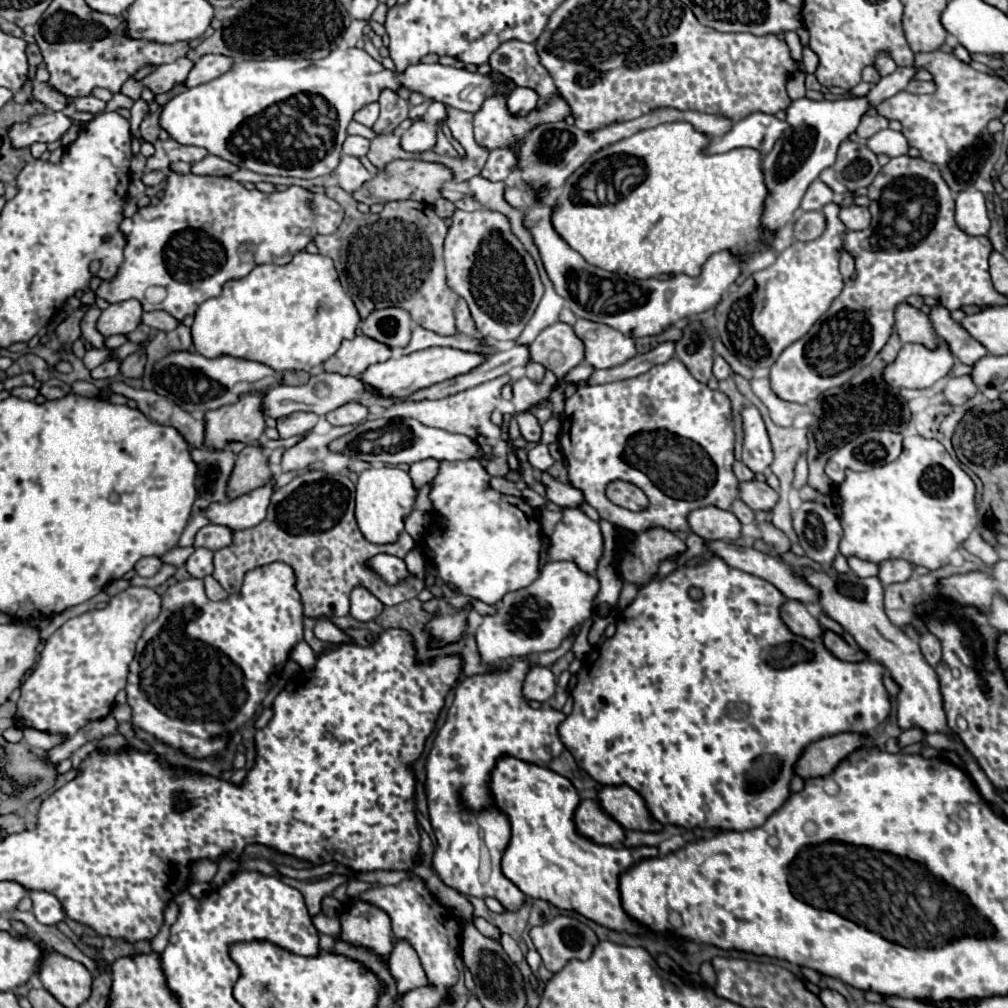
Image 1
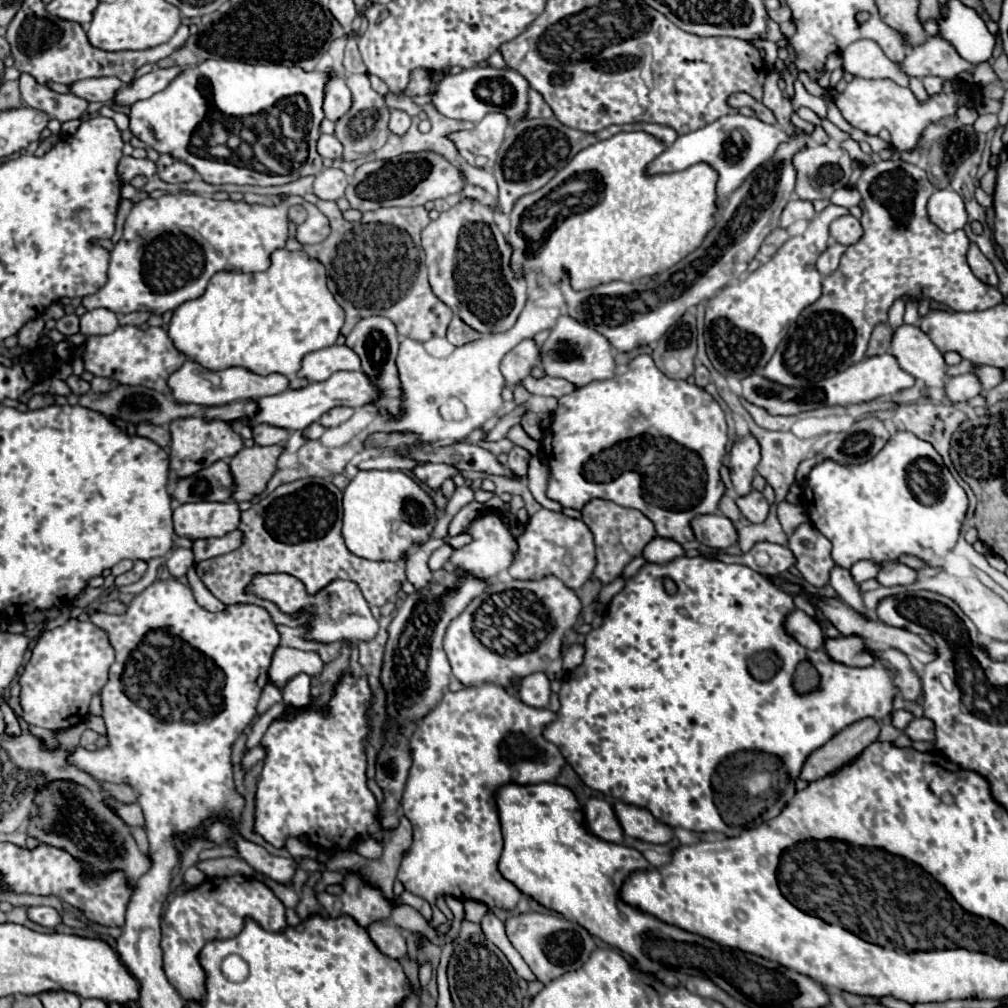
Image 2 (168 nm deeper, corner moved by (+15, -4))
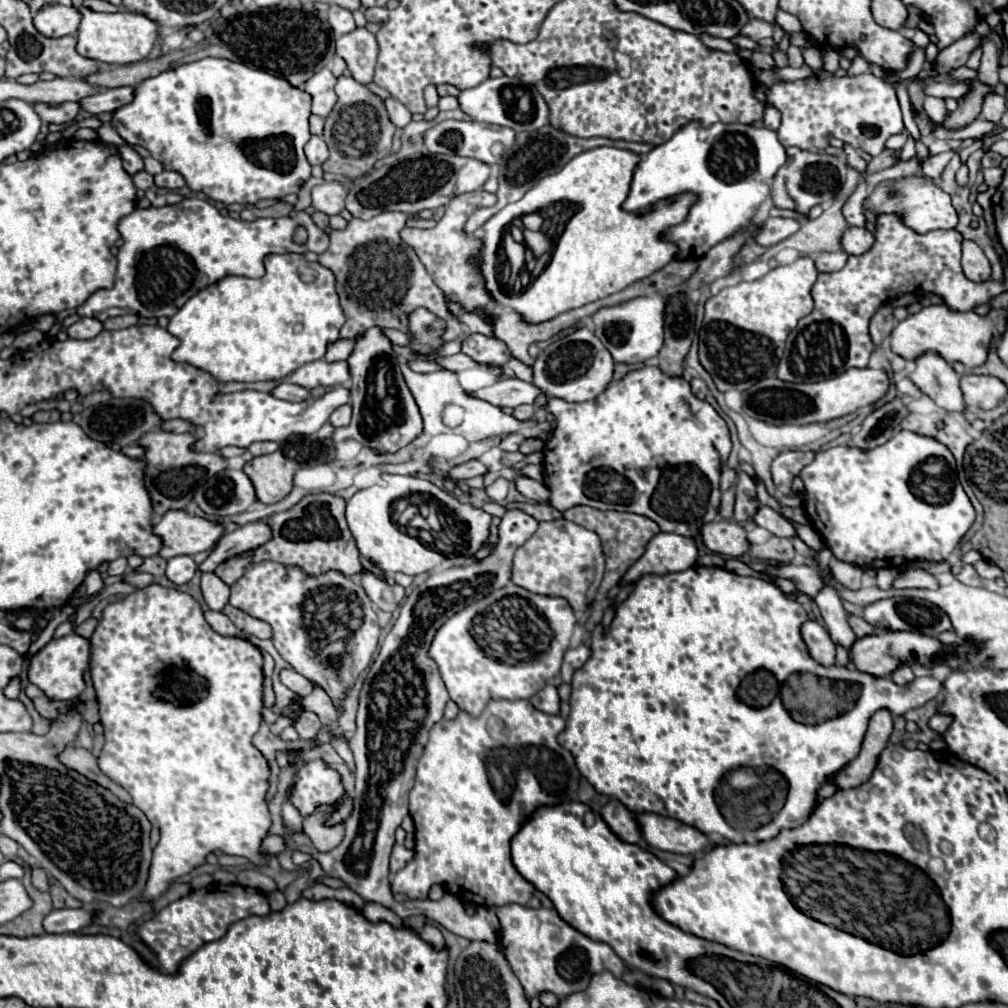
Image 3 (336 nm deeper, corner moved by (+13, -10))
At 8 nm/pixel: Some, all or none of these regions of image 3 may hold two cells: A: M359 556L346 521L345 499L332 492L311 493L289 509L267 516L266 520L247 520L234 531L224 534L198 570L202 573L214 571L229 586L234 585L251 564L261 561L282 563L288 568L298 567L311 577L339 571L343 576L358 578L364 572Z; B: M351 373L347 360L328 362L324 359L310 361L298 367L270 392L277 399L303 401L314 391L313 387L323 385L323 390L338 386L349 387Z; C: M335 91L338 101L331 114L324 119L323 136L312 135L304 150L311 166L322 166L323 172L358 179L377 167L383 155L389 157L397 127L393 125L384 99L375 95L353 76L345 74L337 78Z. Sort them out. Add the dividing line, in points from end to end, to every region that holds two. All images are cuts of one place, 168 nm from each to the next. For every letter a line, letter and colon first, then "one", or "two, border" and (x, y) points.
A: two, border (266, 520), (271, 535), (264, 543), (245, 553), (227, 558), (214, 571)
B: two, border (286, 379), (299, 385), (312, 391)
C: two, border (322, 136), (321, 138), (327, 145), (329, 153), (322, 165)

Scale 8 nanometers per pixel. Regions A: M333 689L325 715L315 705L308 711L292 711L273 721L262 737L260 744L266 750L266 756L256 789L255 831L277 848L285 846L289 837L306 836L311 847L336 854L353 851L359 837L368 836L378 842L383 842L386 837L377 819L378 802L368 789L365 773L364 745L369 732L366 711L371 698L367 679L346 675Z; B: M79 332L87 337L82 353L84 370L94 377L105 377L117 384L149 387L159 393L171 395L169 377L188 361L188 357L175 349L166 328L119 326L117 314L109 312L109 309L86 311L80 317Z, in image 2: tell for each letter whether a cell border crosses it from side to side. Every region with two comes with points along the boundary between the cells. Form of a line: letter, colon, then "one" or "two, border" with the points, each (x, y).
A: one
B: two, border (119, 326), (106, 334), (87, 337)

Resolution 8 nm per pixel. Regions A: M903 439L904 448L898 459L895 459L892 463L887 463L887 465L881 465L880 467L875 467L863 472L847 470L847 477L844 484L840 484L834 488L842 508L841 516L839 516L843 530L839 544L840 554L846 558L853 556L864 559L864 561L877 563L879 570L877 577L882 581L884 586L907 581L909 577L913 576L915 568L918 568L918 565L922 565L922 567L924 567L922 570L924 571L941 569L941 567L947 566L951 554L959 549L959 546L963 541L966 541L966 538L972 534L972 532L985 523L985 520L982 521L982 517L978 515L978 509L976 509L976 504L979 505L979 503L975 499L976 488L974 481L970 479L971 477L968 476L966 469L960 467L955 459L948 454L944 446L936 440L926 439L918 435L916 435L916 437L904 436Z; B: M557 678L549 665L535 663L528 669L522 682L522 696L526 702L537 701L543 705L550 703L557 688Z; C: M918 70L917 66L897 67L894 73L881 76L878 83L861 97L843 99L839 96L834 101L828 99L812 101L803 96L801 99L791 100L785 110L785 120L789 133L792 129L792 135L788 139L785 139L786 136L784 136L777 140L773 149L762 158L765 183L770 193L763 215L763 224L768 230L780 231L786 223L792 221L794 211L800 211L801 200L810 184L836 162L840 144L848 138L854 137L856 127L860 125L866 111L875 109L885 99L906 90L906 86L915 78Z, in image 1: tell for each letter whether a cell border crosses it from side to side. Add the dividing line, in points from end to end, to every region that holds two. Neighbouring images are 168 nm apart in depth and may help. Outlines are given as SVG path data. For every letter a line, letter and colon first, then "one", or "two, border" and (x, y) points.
A: two, border (877, 563), (887, 558), (900, 558), (906, 560), (914, 568)
B: one
C: one

